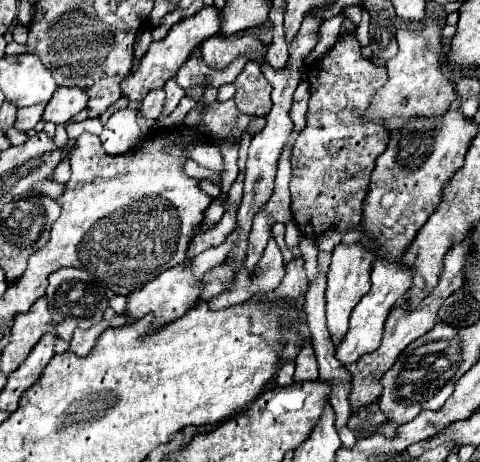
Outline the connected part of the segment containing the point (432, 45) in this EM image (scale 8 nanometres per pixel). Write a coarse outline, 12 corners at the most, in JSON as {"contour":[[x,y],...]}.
{"contour":[[437,20],[397,32],[365,120],[441,118],[455,96]]}

